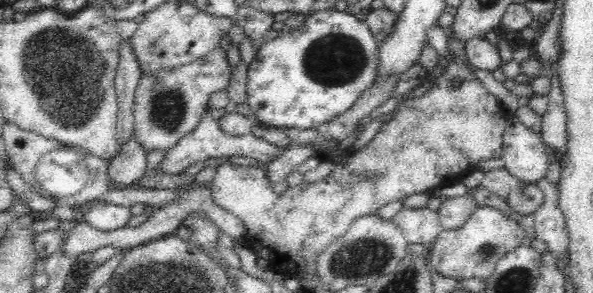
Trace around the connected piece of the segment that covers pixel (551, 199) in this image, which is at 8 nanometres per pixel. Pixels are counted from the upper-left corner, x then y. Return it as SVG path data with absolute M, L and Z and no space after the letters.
M545 178L539 179L535 186L544 195L544 202L532 214L535 222L535 238L543 240L549 252L557 259L561 259L564 253L567 255L569 238L565 218L559 207L559 190Z

